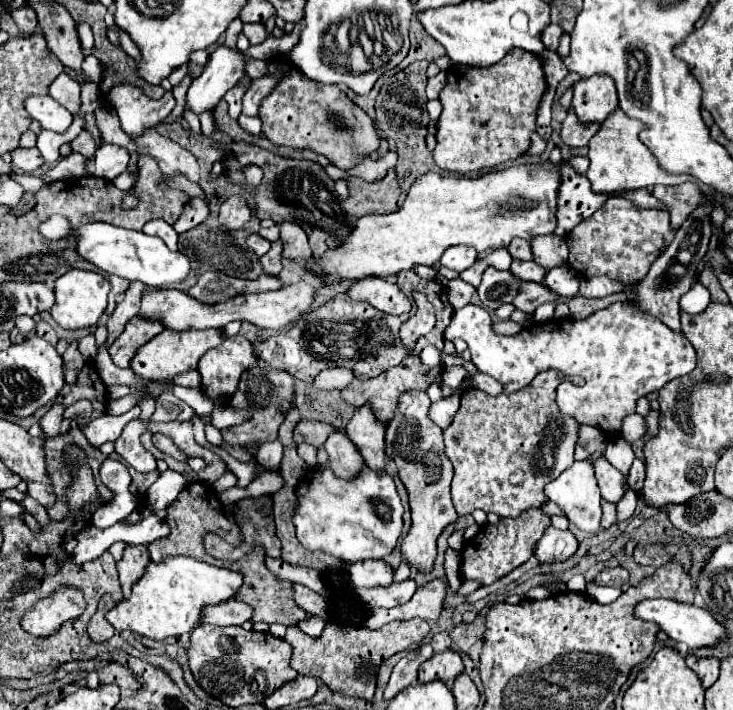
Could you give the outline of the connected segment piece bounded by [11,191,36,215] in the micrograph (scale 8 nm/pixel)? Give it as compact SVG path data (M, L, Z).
M25 191L21 198L21 203L19 203L19 205L15 205L15 207L11 207L11 213L13 213L13 215L25 213L32 209L35 203L36 199L34 193L30 191Z

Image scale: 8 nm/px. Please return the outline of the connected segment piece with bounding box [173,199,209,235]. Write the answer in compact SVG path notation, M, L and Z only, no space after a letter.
M191 199L191 203L185 205L183 215L177 219L177 223L173 227L181 235L181 233L185 233L185 231L189 231L189 229L193 229L197 225L201 225L207 219L207 215L209 215L207 203L203 199Z

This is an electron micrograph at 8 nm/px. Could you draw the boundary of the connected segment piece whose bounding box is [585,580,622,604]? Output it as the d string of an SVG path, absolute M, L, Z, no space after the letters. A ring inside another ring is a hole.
M591 580L586 584L585 593L592 596L598 603L609 604L621 595L622 590L617 587L598 586Z

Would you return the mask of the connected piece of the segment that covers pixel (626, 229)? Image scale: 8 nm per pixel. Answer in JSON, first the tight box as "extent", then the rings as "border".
{"extent":[565,195,675,283],"border":[[[611,195],[599,211],[565,235],[569,247],[567,263],[581,275],[605,275],[613,281],[637,283],[647,275],[649,265],[663,253],[667,241],[671,243],[673,237],[675,231],[669,227],[667,211],[641,209],[621,195]]]}

